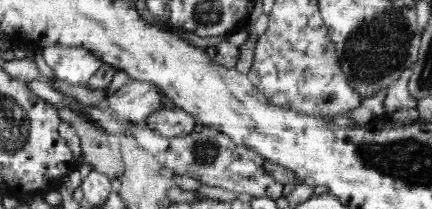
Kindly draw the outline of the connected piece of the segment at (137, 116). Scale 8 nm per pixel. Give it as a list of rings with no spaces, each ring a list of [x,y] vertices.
[[[129,79],[120,90],[105,98],[105,104],[117,118],[140,125],[162,106],[162,96],[151,82]]]

